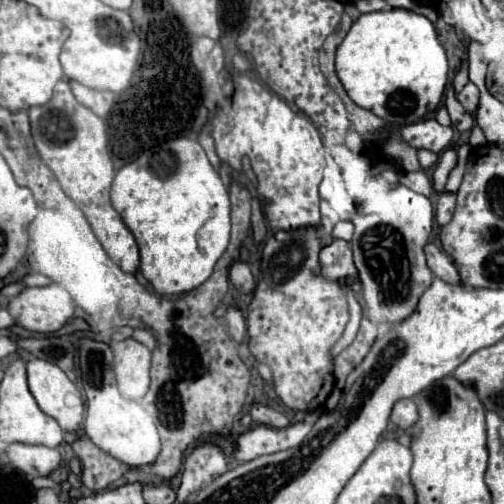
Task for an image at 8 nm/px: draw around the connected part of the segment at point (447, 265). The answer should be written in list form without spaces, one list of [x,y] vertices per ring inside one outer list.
[[[429,243],[425,247],[425,255],[427,255],[427,267],[431,269],[431,273],[451,285],[461,285],[461,277],[457,267],[453,265],[453,261],[447,257],[445,251],[441,251],[437,245]]]

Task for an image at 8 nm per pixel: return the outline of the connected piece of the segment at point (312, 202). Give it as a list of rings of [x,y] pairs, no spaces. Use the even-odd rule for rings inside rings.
[[[243,75],[243,79],[237,79],[235,85],[235,95],[233,95],[233,111],[235,111],[235,127],[237,131],[231,131],[229,125],[219,125],[213,127],[213,137],[215,137],[215,147],[219,153],[219,159],[229,163],[233,169],[241,167],[241,157],[249,155],[253,163],[253,171],[259,177],[259,195],[263,197],[265,205],[263,213],[269,219],[269,227],[275,233],[277,229],[297,229],[297,227],[307,227],[307,225],[319,225],[319,183],[323,175],[323,159],[325,159],[325,149],[321,143],[321,137],[315,129],[315,125],[305,117],[279,99],[275,93],[269,93],[265,85],[259,81]]]

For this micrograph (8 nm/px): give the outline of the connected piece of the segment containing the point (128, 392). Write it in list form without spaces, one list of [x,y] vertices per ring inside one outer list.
[[[125,339],[113,347],[113,371],[119,391],[129,399],[141,399],[149,391],[151,351],[135,339]]]

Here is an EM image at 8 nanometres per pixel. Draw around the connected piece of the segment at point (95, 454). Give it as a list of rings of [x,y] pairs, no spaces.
[[[81,435],[73,443],[75,455],[83,463],[83,485],[91,491],[103,491],[107,489],[113,481],[117,481],[125,471],[131,471],[133,467],[123,465],[121,461],[113,459],[105,451],[97,449],[87,435]]]

